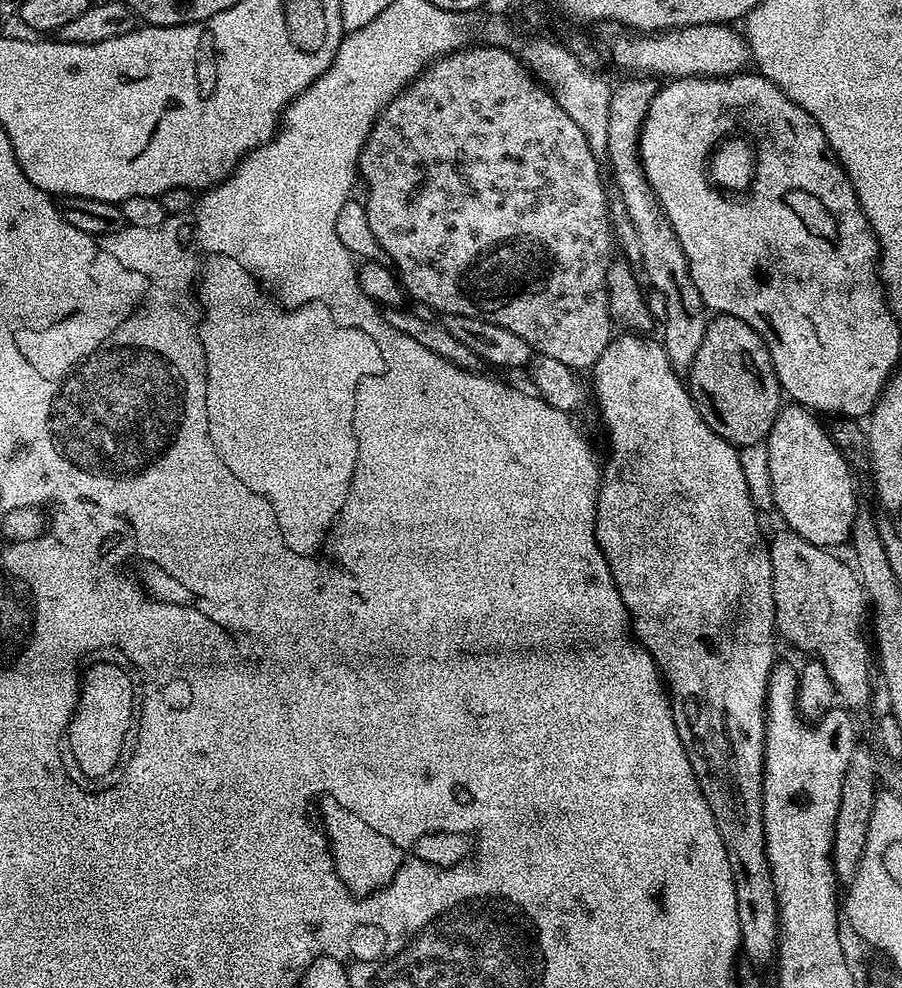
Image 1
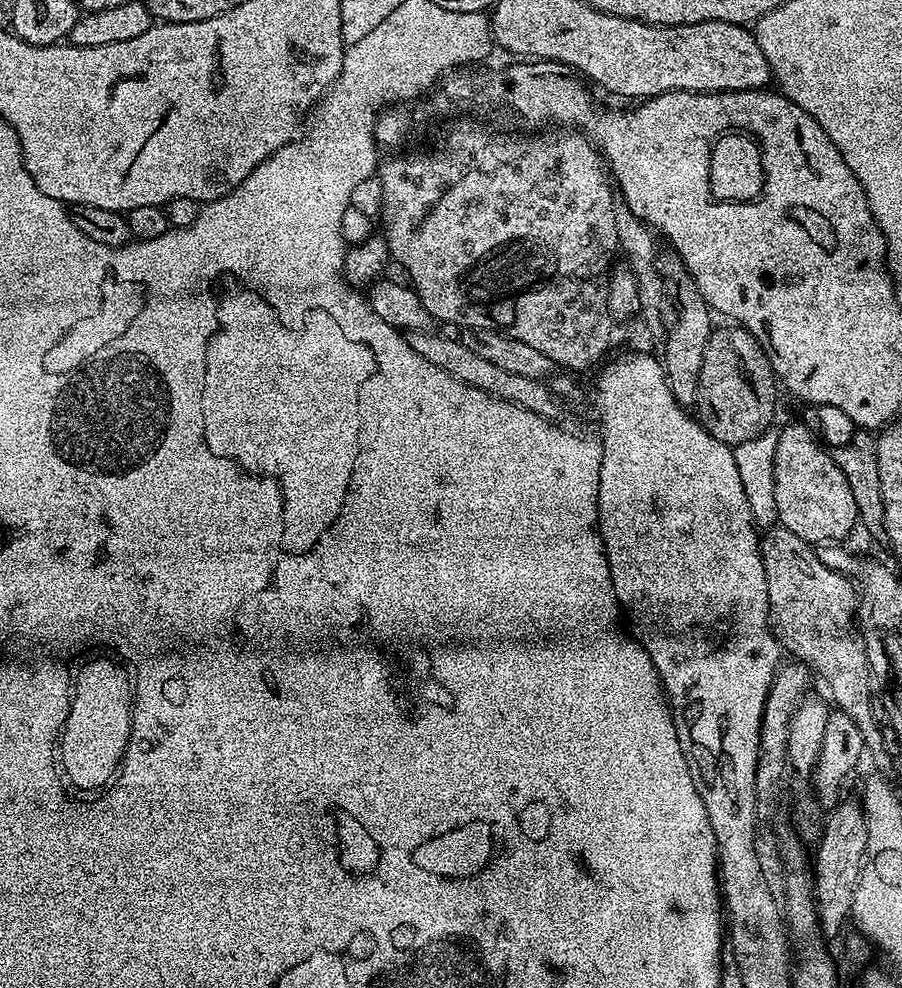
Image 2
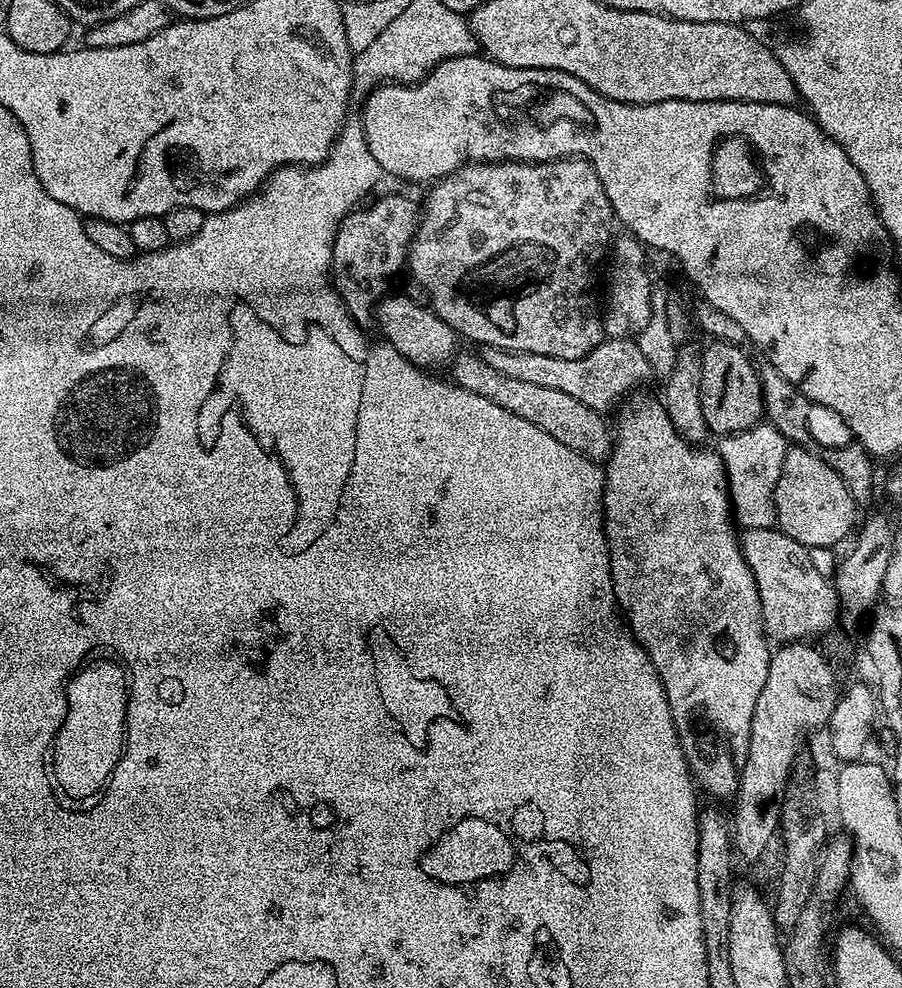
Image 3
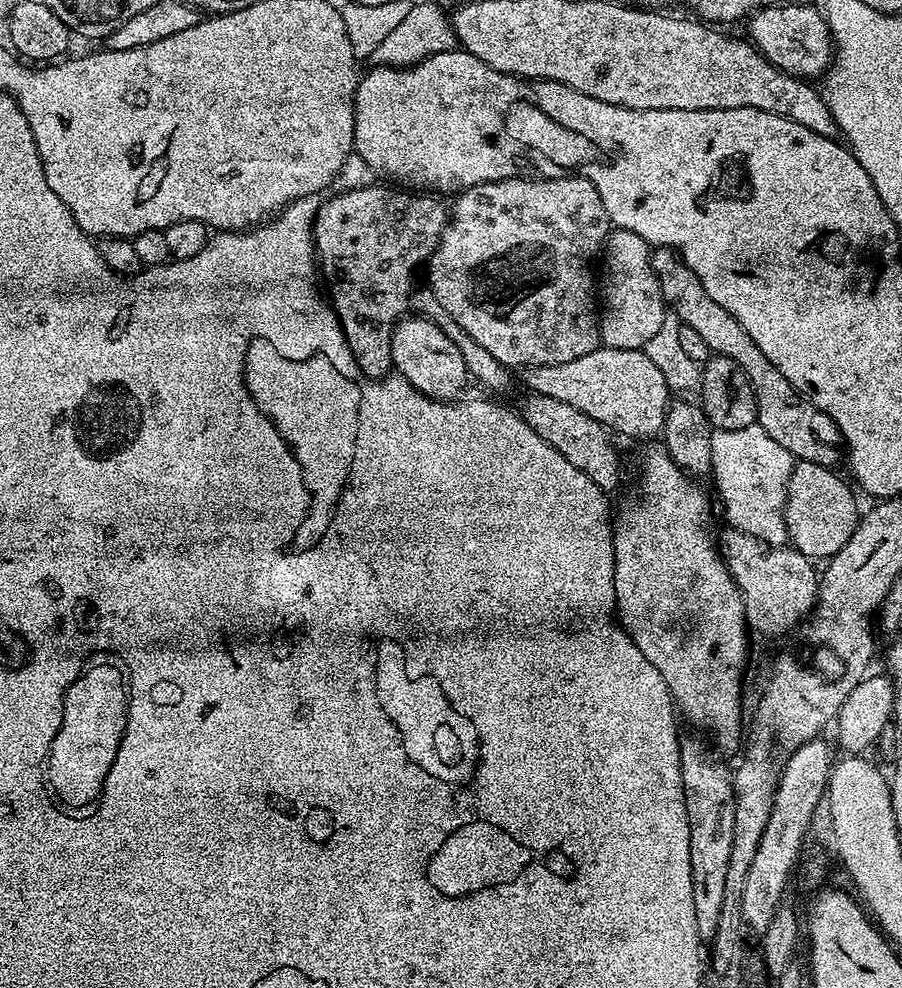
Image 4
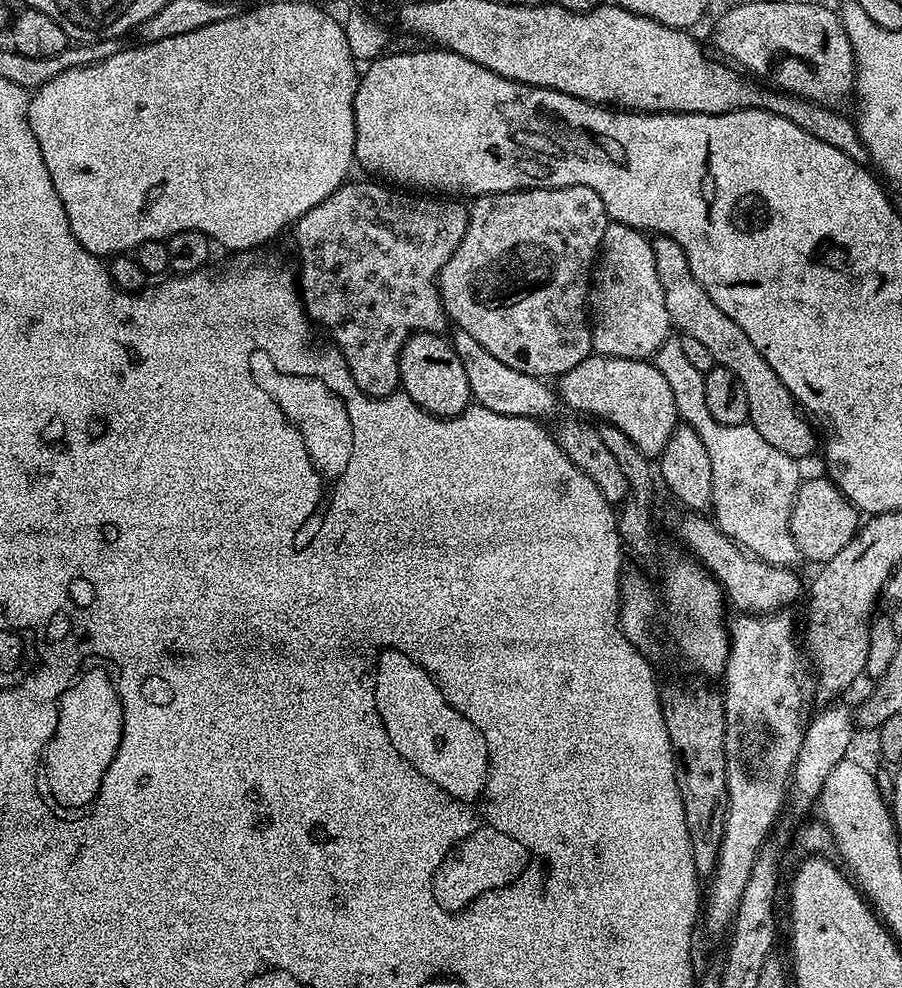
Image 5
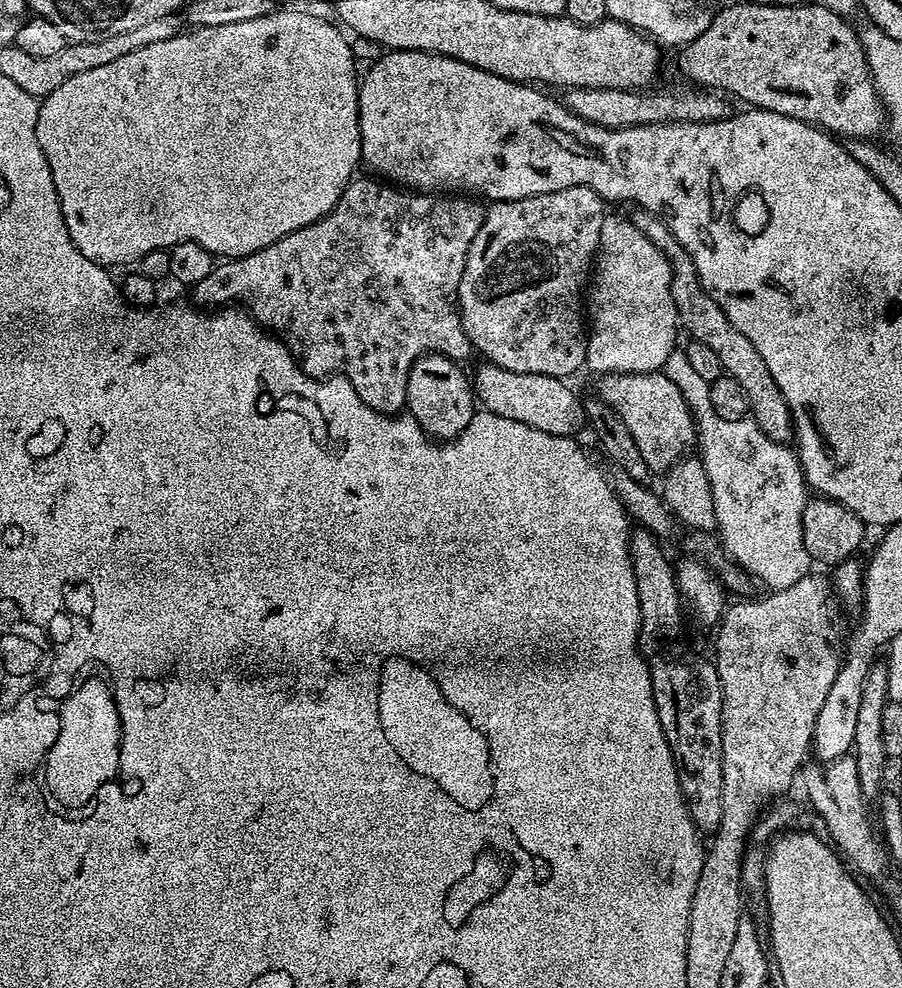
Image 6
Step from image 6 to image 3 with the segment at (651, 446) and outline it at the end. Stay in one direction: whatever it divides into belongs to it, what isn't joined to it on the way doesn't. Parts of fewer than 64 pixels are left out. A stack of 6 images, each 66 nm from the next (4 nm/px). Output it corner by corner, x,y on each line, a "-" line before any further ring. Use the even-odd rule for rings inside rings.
605,338
590,354
582,358
550,358
550,354
530,354
529,352
511,352
505,348
485,347
482,352
485,362
494,366
494,370
507,374
510,378
519,378
522,382
531,382
538,386
550,386
578,398
582,406
601,414
615,409
629,394
635,393
647,376
653,375
651,364
646,362
642,350
638,350
635,339

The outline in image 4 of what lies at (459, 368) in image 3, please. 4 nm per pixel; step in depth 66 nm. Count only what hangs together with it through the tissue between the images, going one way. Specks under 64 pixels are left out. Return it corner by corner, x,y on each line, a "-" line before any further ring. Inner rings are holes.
533,392
525,395
525,400
518,407
518,414
534,430
534,434
541,436
547,444
554,446
566,462
578,466
586,478
590,478
606,494
620,484
620,456
616,453
616,448
612,445
609,429
603,424
594,422
590,414
582,414
575,406
570,406
567,402
560,402
558,398
550,398
546,394

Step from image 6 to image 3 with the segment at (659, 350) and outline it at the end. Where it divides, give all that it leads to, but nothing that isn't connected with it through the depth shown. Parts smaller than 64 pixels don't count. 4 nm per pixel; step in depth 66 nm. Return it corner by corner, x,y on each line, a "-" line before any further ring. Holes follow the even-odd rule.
631,234
617,235
610,245
610,260
612,265
608,268
608,301
605,299
602,304
602,319
604,321
604,335
608,338
632,338
640,333
650,322
652,313
652,286
653,277
648,277
648,268
644,265
645,245

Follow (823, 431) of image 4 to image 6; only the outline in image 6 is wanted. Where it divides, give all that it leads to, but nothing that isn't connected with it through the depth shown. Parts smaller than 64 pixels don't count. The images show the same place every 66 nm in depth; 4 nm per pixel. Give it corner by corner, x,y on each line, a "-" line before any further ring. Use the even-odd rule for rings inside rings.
633,207
631,212
632,225
640,233
646,234
646,238
650,238
650,242
654,242
654,246
658,246
658,250
662,250
662,254
670,262
672,271
670,294
674,298
679,327
683,331
685,328
691,339
703,342
704,345
710,346
710,350
714,350
714,354
718,354
718,362
722,362
725,373
735,378
738,386
742,386
742,390
746,393
750,419
758,425
762,434
766,434
771,441
789,443
794,436
792,412
785,399
782,398
777,383
771,377
766,361
762,359
762,354
758,354
758,350
754,350
750,338
746,338
746,334
742,334
742,330
738,330
738,326
734,326
734,322
730,322
730,318
726,318
722,306
718,306
718,302
714,302
714,298
710,298
707,290
700,285
700,279
690,254
686,254
682,242
678,242
678,238
674,238
670,226
666,226
666,222
662,222
662,218
658,218
645,208

